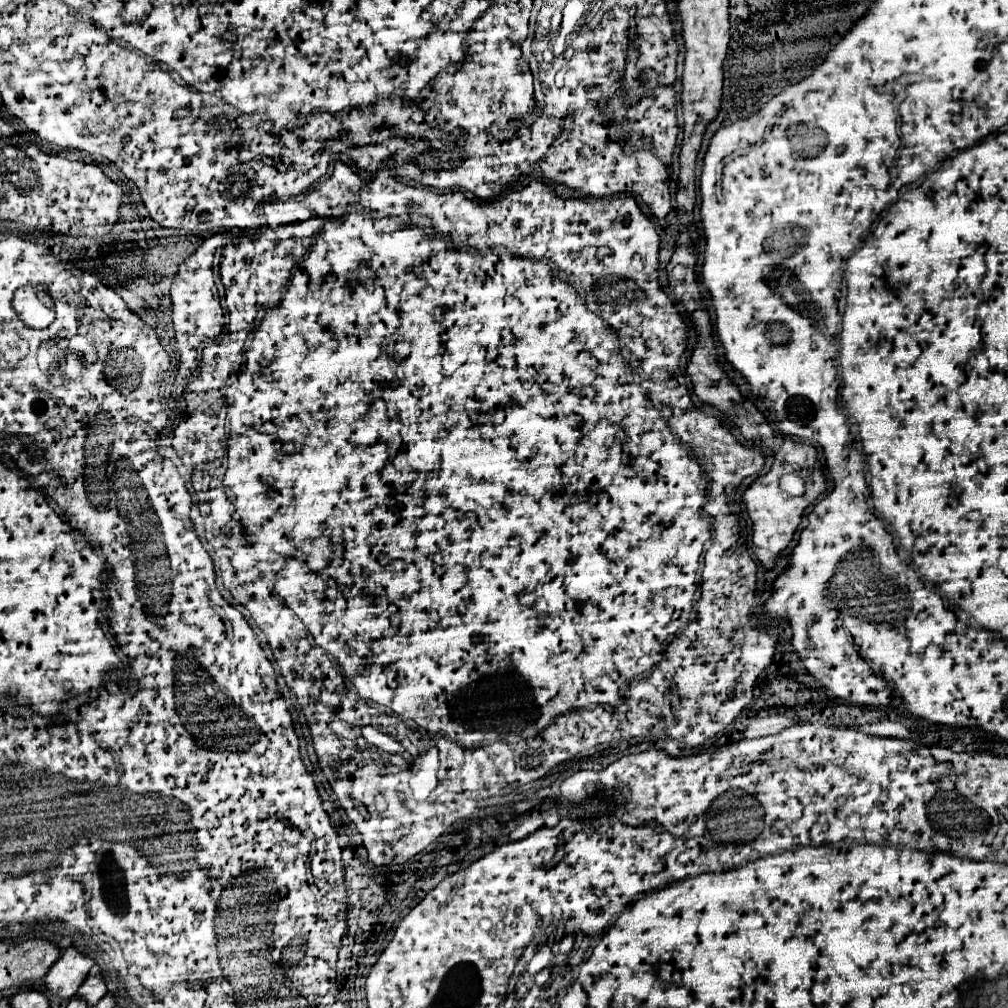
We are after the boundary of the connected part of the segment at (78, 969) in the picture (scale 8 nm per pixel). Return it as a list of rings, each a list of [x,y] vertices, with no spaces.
[[[66,949],[44,977],[46,991],[60,999],[74,997],[76,989],[86,979],[92,965],[94,961],[88,957],[82,957],[76,949]]]

